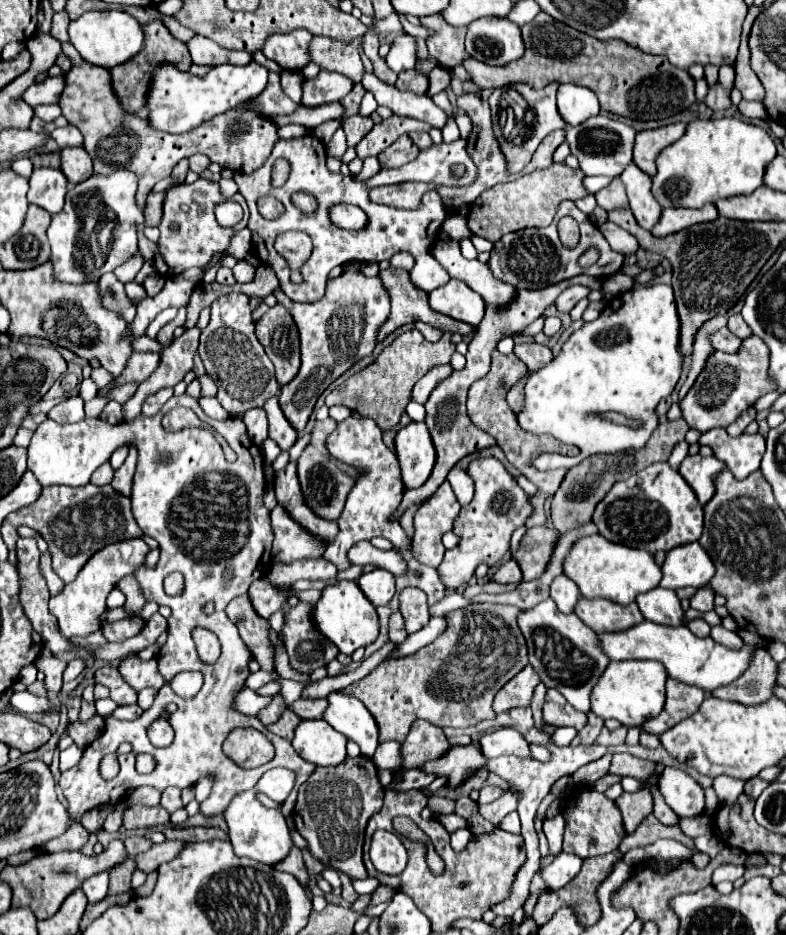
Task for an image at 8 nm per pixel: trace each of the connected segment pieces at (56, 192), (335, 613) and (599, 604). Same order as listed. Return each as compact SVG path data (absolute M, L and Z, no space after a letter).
M34 168L30 176L28 202L56 214L64 206L64 196L68 190L66 176L56 168Z
M338 580L322 590L320 600L314 604L312 618L316 628L332 640L342 654L352 654L354 650L368 646L378 636L378 614L376 608L370 604L370 600L362 594L356 582L352 580Z
M582 596L578 598L574 612L594 632L620 632L644 620L634 602L620 606L612 600L588 600Z

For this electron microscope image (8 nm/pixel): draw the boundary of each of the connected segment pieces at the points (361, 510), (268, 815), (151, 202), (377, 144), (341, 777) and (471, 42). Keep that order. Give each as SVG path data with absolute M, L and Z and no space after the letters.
M346 418L338 422L336 430L328 438L328 450L334 458L350 464L352 468L358 470L358 480L352 486L344 512L338 518L340 532L336 538L330 542L328 550L324 552L324 558L328 562L334 562L338 570L344 570L350 566L346 552L360 540L372 540L374 536L384 536L396 548L409 548L412 541L404 534L398 522L390 522L388 516L396 512L398 504L402 502L404 496L404 484L400 478L400 468L396 462L396 456L392 450L388 450L382 442L382 430L378 428L372 418Z
M246 790L234 796L228 808L224 810L224 818L228 824L230 842L238 856L246 856L268 866L274 866L276 862L288 856L288 850L292 848L292 840L290 840L290 832L288 832L282 812L278 808L266 808L256 798L254 790Z
M150 192L146 206L144 206L144 218L146 218L146 226L158 226L160 218L162 218L162 198L164 192Z
M390 116L388 120L382 120L380 124L376 124L372 128L372 132L362 138L362 142L356 146L358 156L360 158L378 156L384 148L388 148L402 134L410 134L410 132L416 132L416 130L428 132L428 130L432 130L432 126L424 124L424 122L418 122L418 120L412 120L412 118Z
M360 756L360 758L346 758L343 763L332 767L317 767L316 772L300 786L298 802L294 808L294 822L296 830L308 840L310 852L316 860L320 860L324 866L330 866L334 870L344 872L348 878L366 878L366 868L362 862L362 844L364 844L364 828L370 816L380 812L384 798L384 788L378 780L378 768L372 764L372 758Z
M480 18L468 24L466 52L490 66L504 66L524 54L520 28L508 18Z

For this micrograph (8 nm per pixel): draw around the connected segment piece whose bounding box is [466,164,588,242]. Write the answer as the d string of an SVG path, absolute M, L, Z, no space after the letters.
M552 164L546 170L536 170L512 182L500 182L490 190L482 192L468 212L468 226L476 236L486 240L500 240L506 232L516 232L524 228L542 228L552 224L556 208L562 200L578 200L588 192L582 186L584 172L572 170L566 164Z

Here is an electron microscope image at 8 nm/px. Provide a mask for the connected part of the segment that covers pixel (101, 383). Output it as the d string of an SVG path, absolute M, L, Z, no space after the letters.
M94 368L92 370L92 374L90 374L90 378L94 380L94 384L98 386L98 388L104 388L104 386L108 386L110 382L112 382L112 374L110 372L106 372L104 368Z

